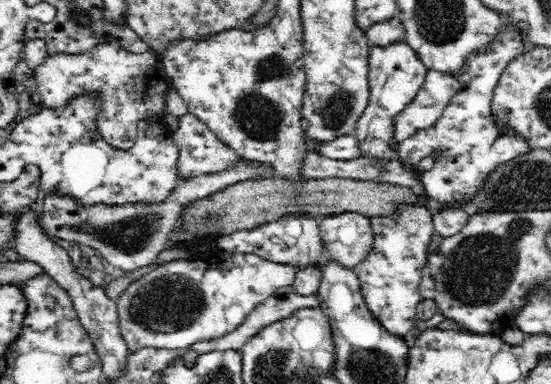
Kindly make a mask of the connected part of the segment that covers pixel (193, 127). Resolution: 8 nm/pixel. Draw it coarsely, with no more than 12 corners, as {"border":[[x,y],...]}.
{"border":[[190,113],[172,141],[183,177],[221,171],[240,158]]}

